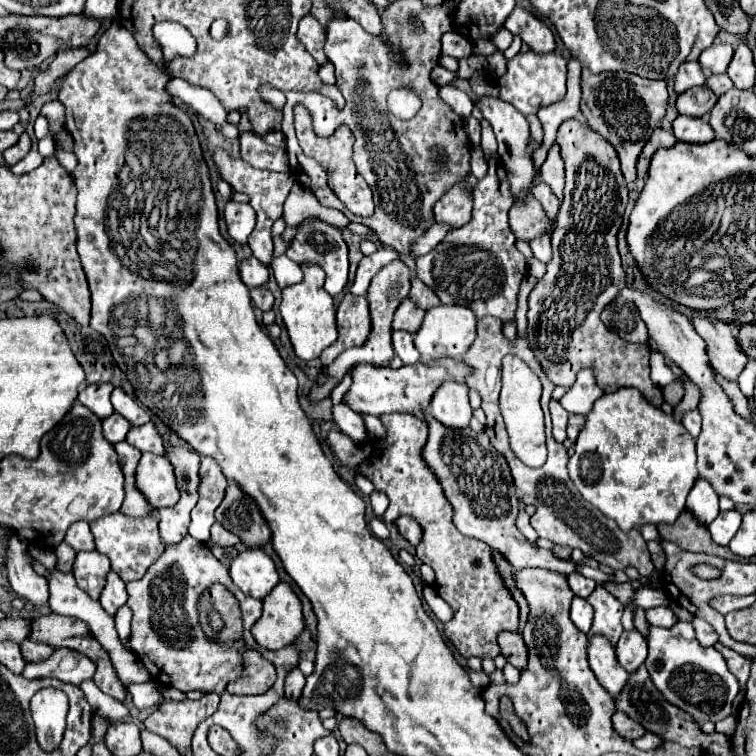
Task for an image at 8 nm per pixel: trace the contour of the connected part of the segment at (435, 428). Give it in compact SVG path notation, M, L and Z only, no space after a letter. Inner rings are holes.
M426 419L430 427L428 443L422 451L424 461L436 473L444 495L454 507L454 525L460 533L488 543L494 551L500 551L516 569L542 567L570 575L576 563L556 559L552 551L540 549L530 543L516 527L518 517L518 497L512 483L506 459L490 445L486 433L474 433L472 429L446 429L436 419Z

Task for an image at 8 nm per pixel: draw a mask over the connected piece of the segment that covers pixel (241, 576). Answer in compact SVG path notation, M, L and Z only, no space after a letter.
M246 549L230 565L232 581L250 597L264 599L278 583L274 561L262 549Z

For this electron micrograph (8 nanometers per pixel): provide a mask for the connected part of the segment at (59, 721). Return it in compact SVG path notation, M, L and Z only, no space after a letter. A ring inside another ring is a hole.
M40 689L30 701L32 719L36 725L36 739L44 751L52 751L60 745L66 729L68 697L58 689Z

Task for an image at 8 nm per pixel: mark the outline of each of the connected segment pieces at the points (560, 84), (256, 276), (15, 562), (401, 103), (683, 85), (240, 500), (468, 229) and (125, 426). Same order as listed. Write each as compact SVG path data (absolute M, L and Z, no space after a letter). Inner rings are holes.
M534 51L518 53L508 61L508 71L498 77L498 89L500 97L504 101L512 101L512 105L522 113L522 115L536 115L538 109L552 105L566 95L566 59L558 53L546 53L538 55Z
M248 257L240 263L240 279L248 289L256 289L268 283L270 271L266 265L262 265L256 257Z
M12 535L6 543L6 571L12 589L18 597L30 601L32 605L46 605L50 599L46 577L34 573L28 557L28 543L18 535Z
M392 89L388 95L388 111L400 119L410 119L418 113L418 101L420 97L412 89Z
M696 61L694 63L684 63L684 65L680 65L680 69L674 77L674 89L676 89L676 93L684 93L690 87L704 85L704 81L706 81L706 77L702 73L700 63L696 63Z
M236 483L228 485L216 509L216 521L230 533L236 533L246 547L262 547L270 541L270 529L256 503L244 495Z
M496 155L488 161L486 177L480 179L474 189L474 209L468 225L450 231L430 253L416 261L418 279L422 279L444 305L470 307L478 319L492 315L502 323L514 321L518 287L526 275L526 257L516 249L516 237L508 227L510 207L512 197L508 197L506 169Z
M112 413L110 417L106 417L102 421L102 427L104 427L104 437L114 445L124 441L130 431L130 423L120 413Z

